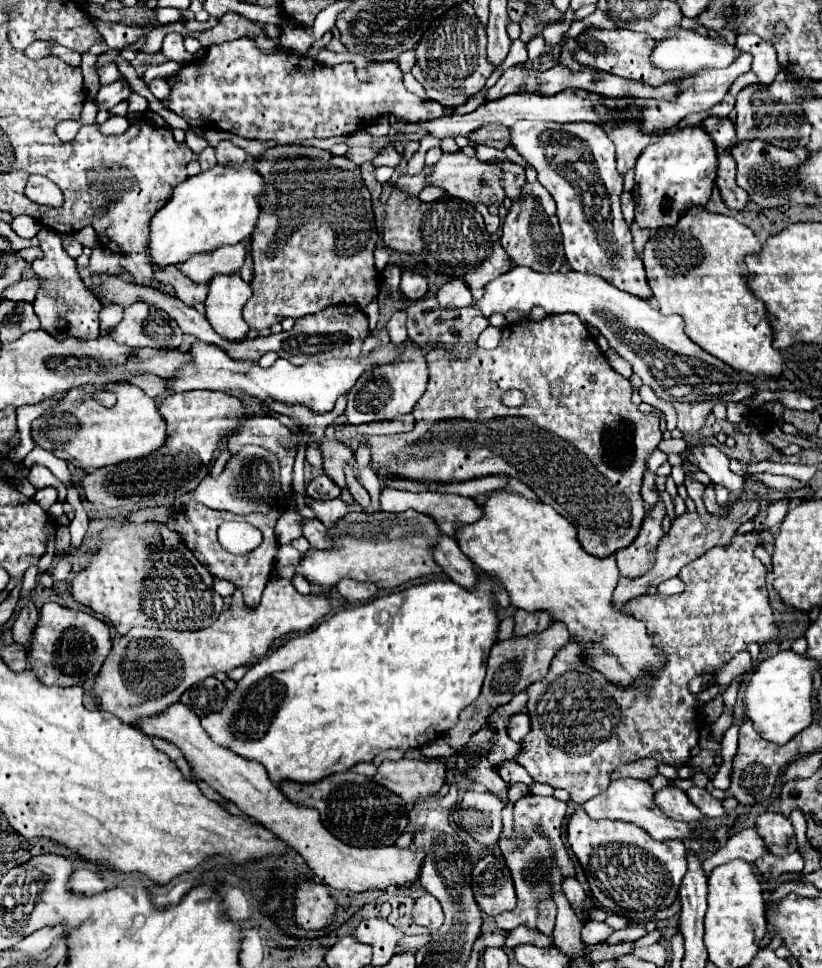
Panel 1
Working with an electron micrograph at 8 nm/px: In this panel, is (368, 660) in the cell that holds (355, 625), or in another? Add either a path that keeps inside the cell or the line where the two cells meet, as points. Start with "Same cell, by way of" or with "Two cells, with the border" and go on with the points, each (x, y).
Same cell, by way of (372, 659)

